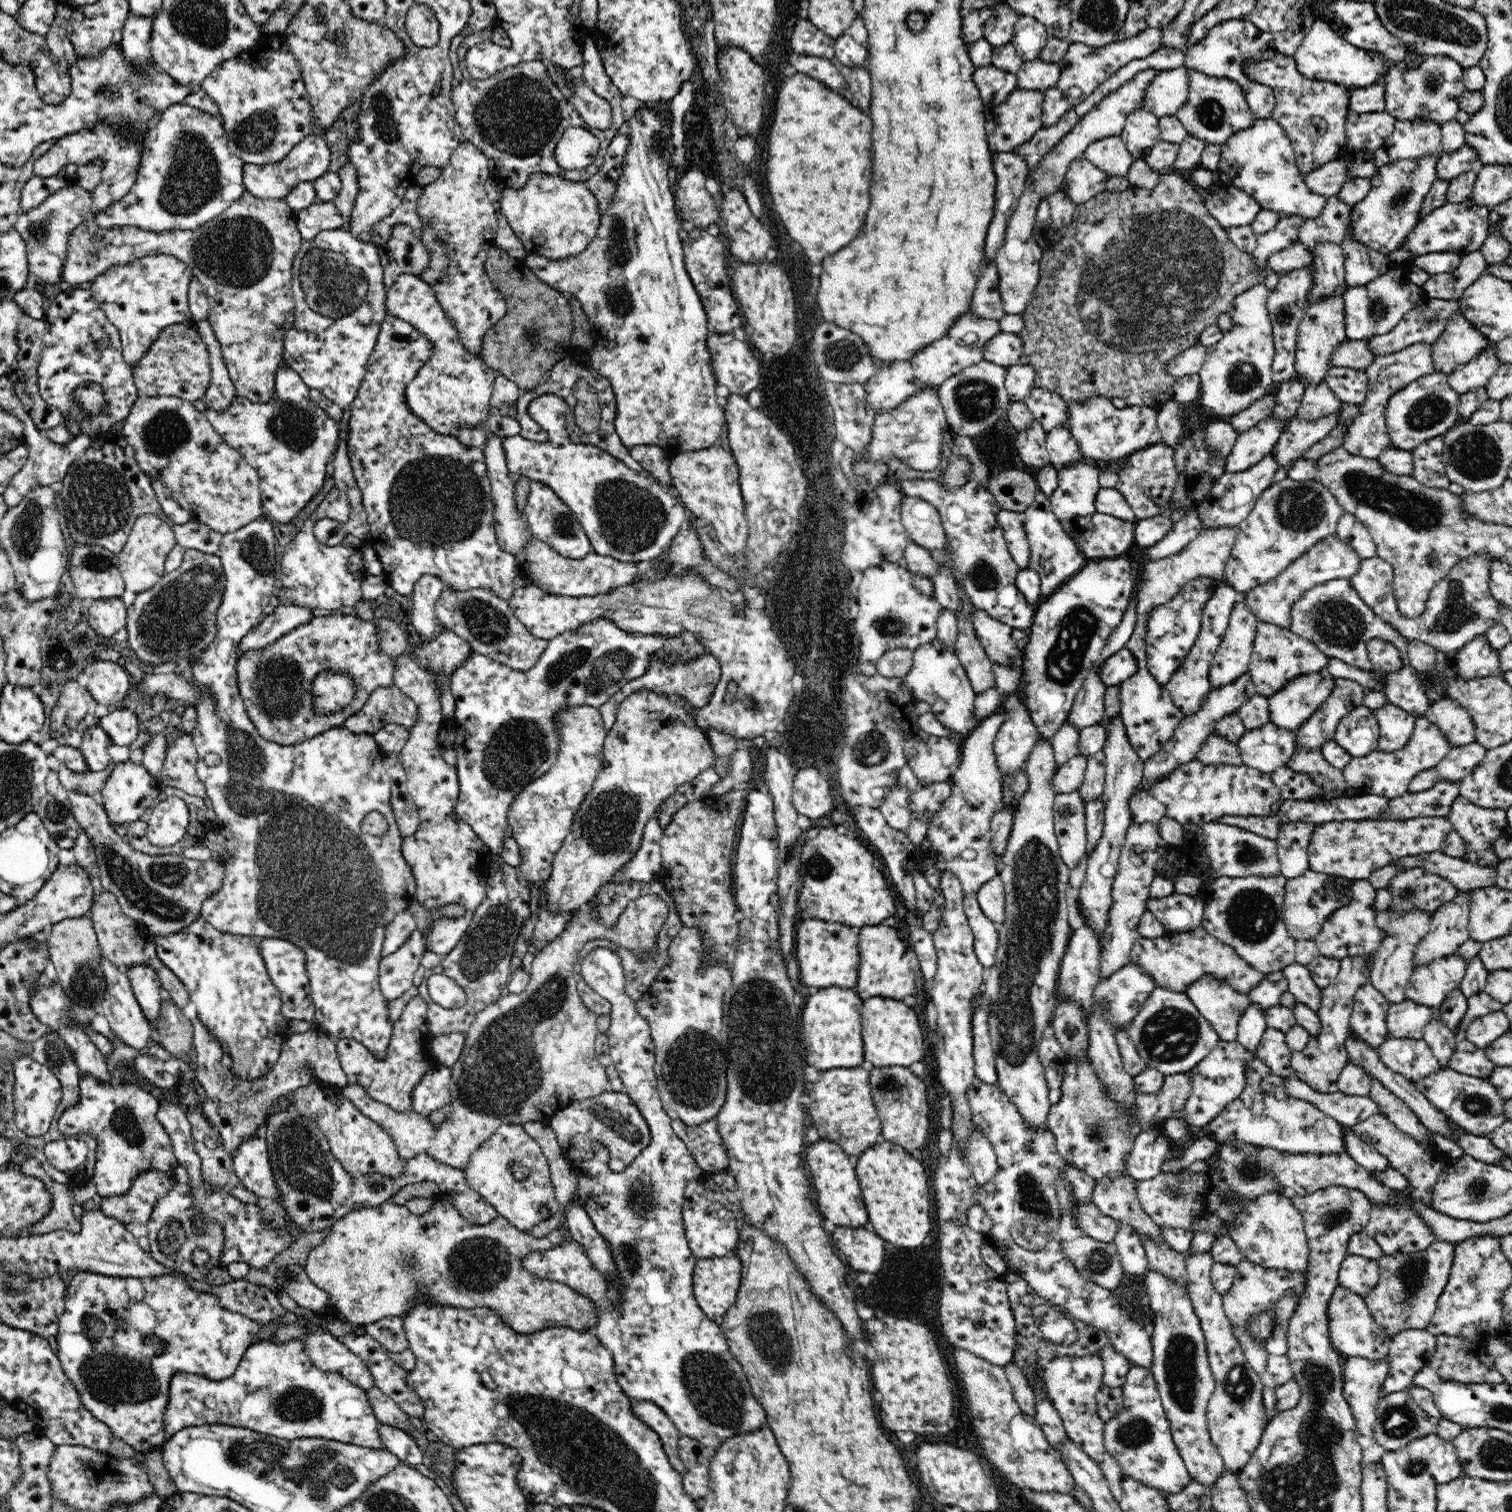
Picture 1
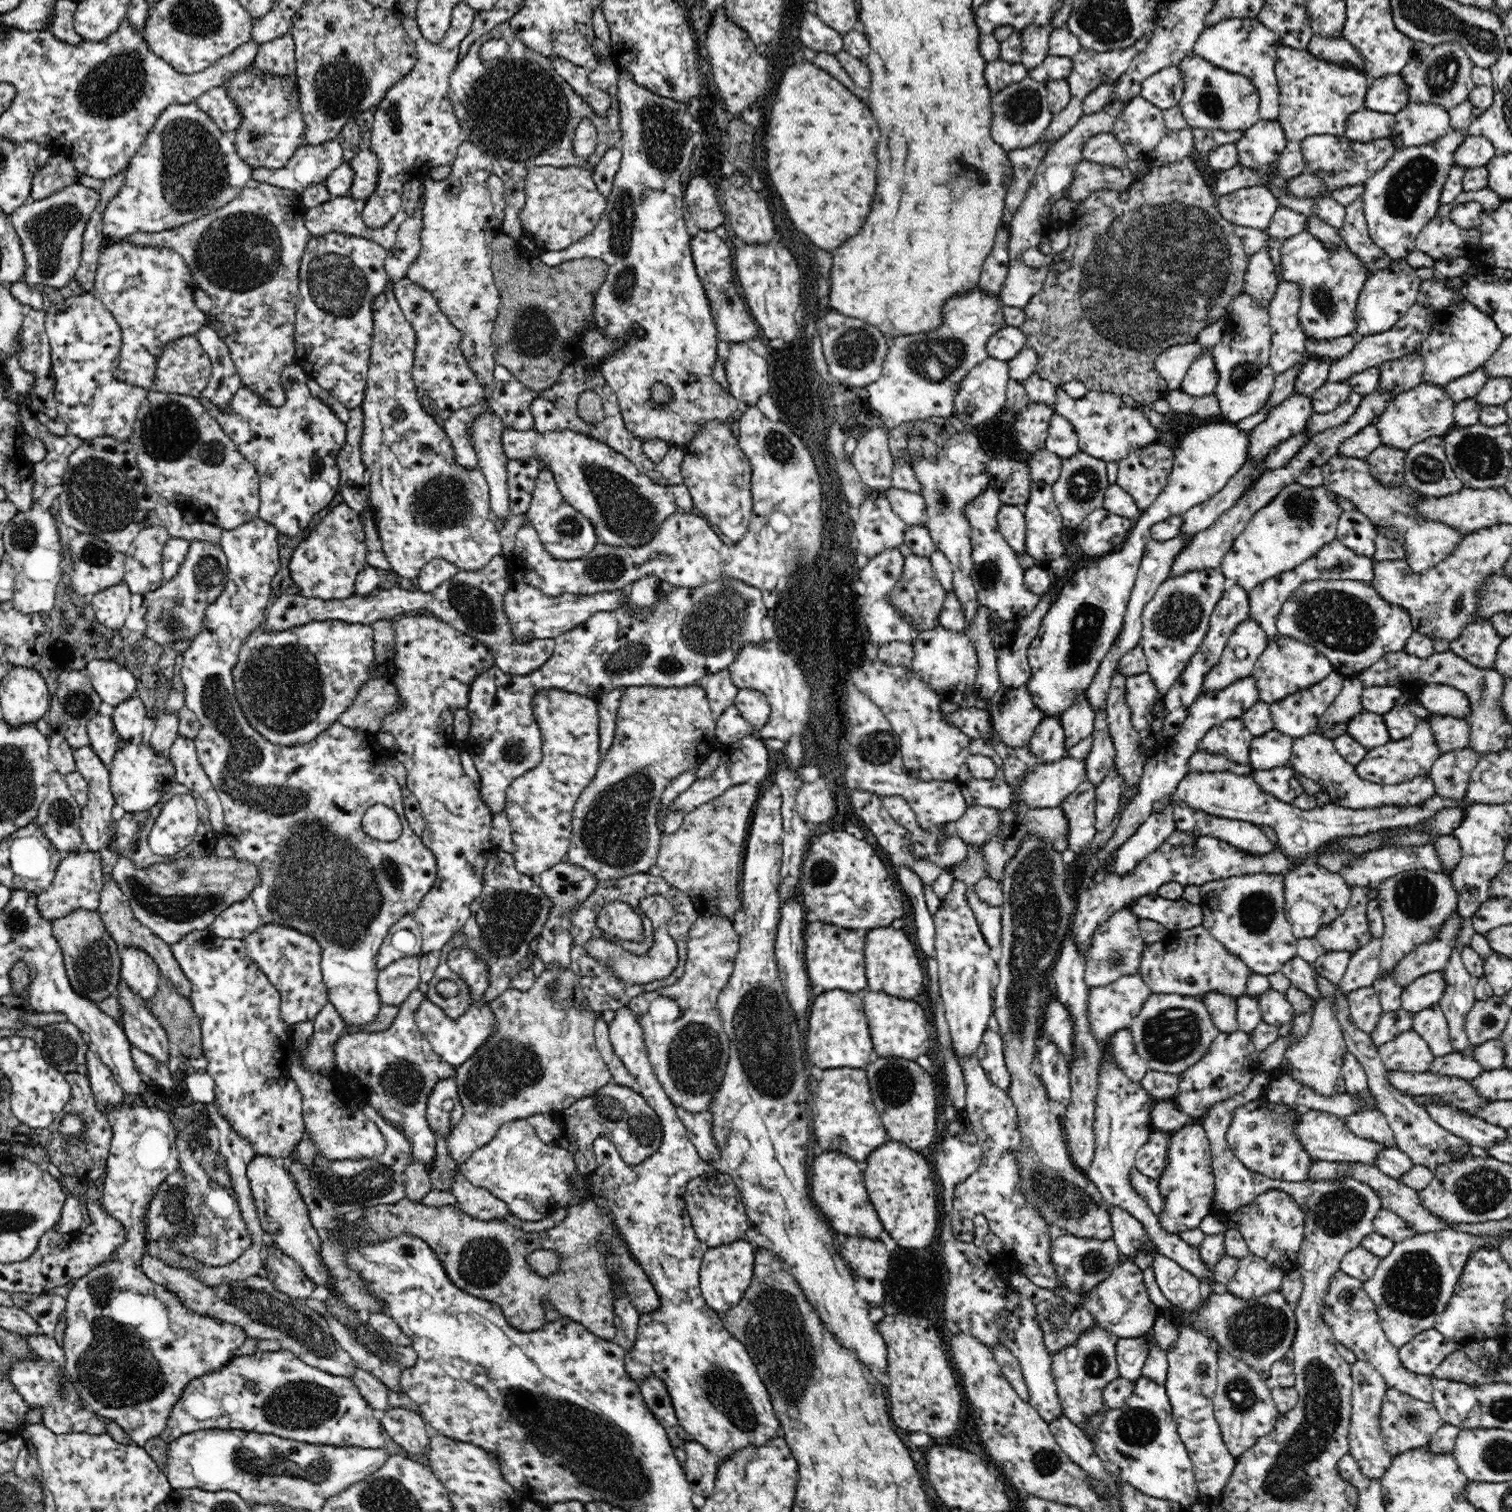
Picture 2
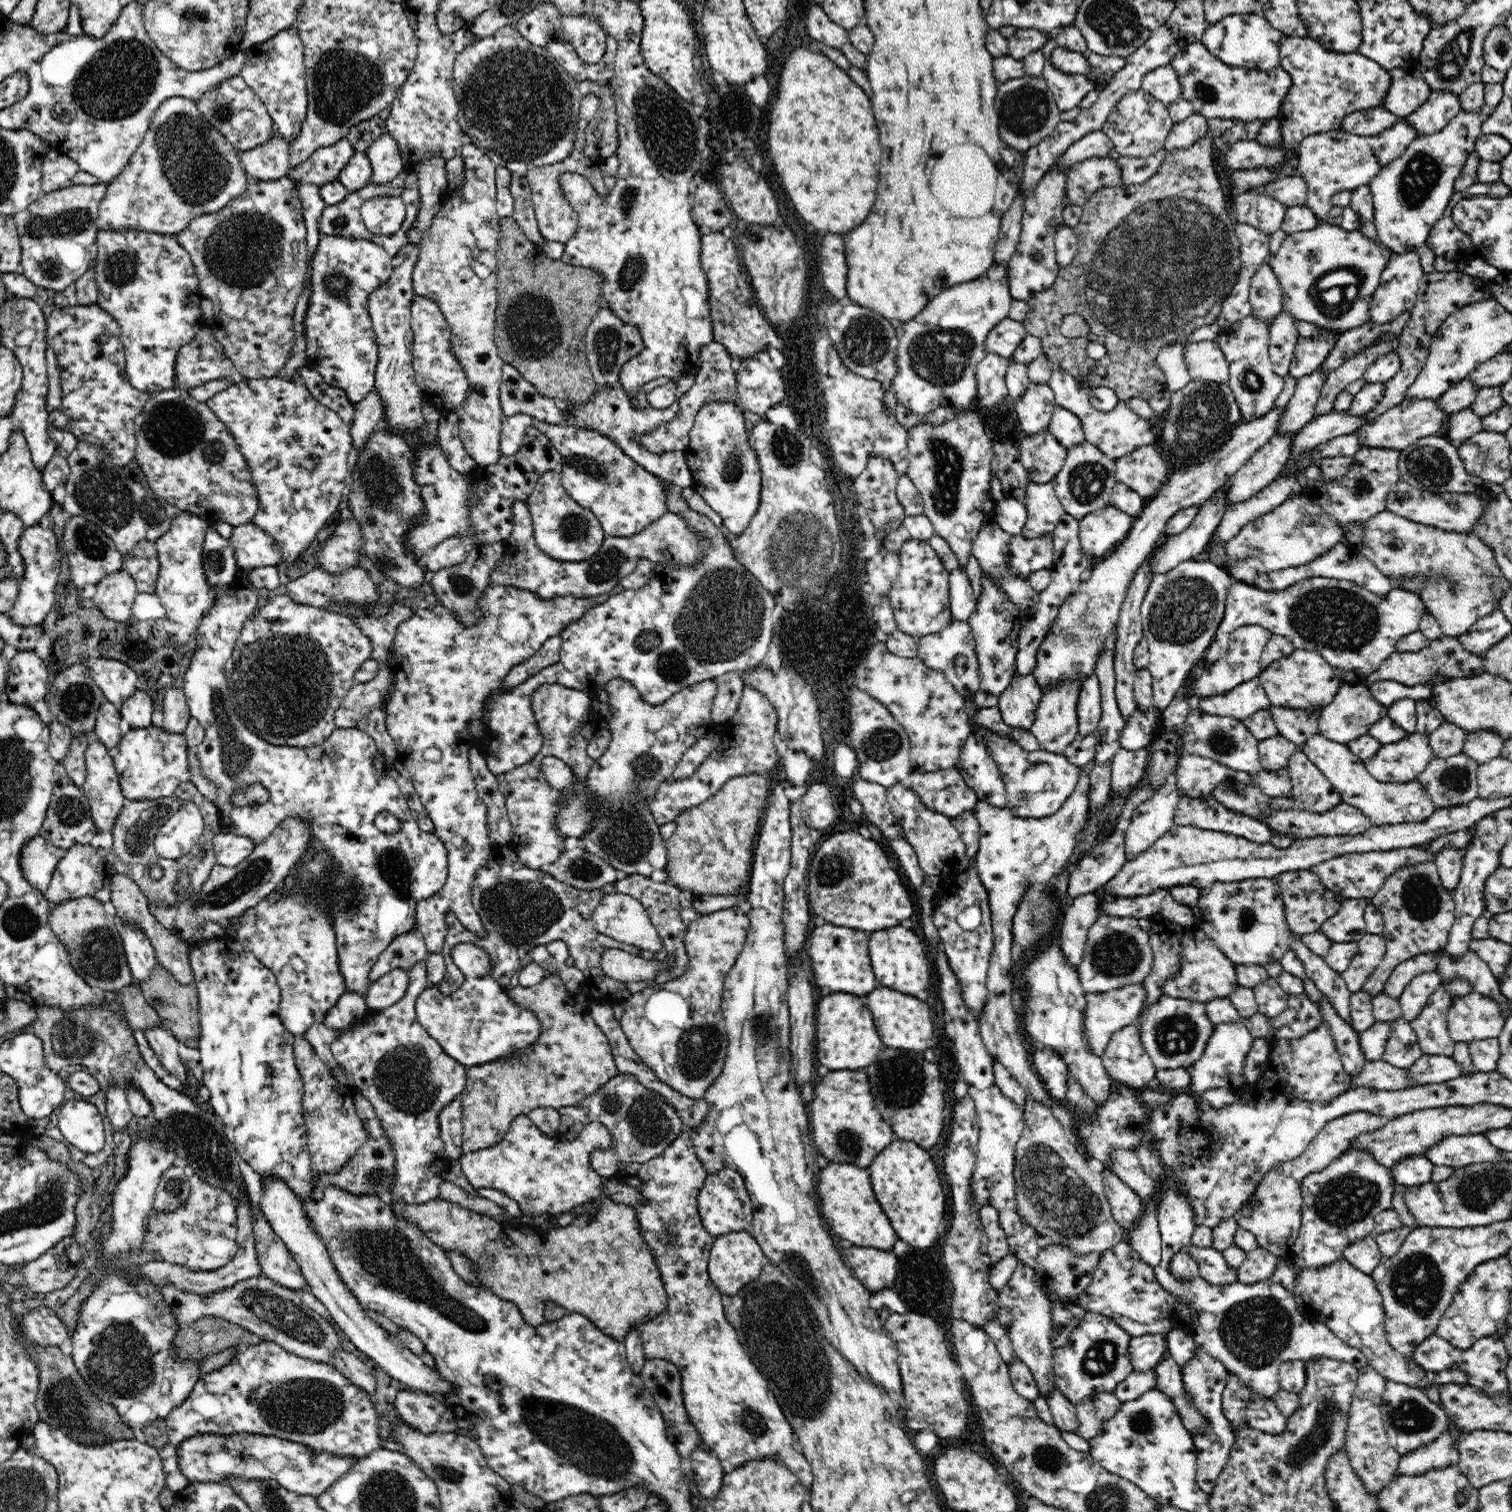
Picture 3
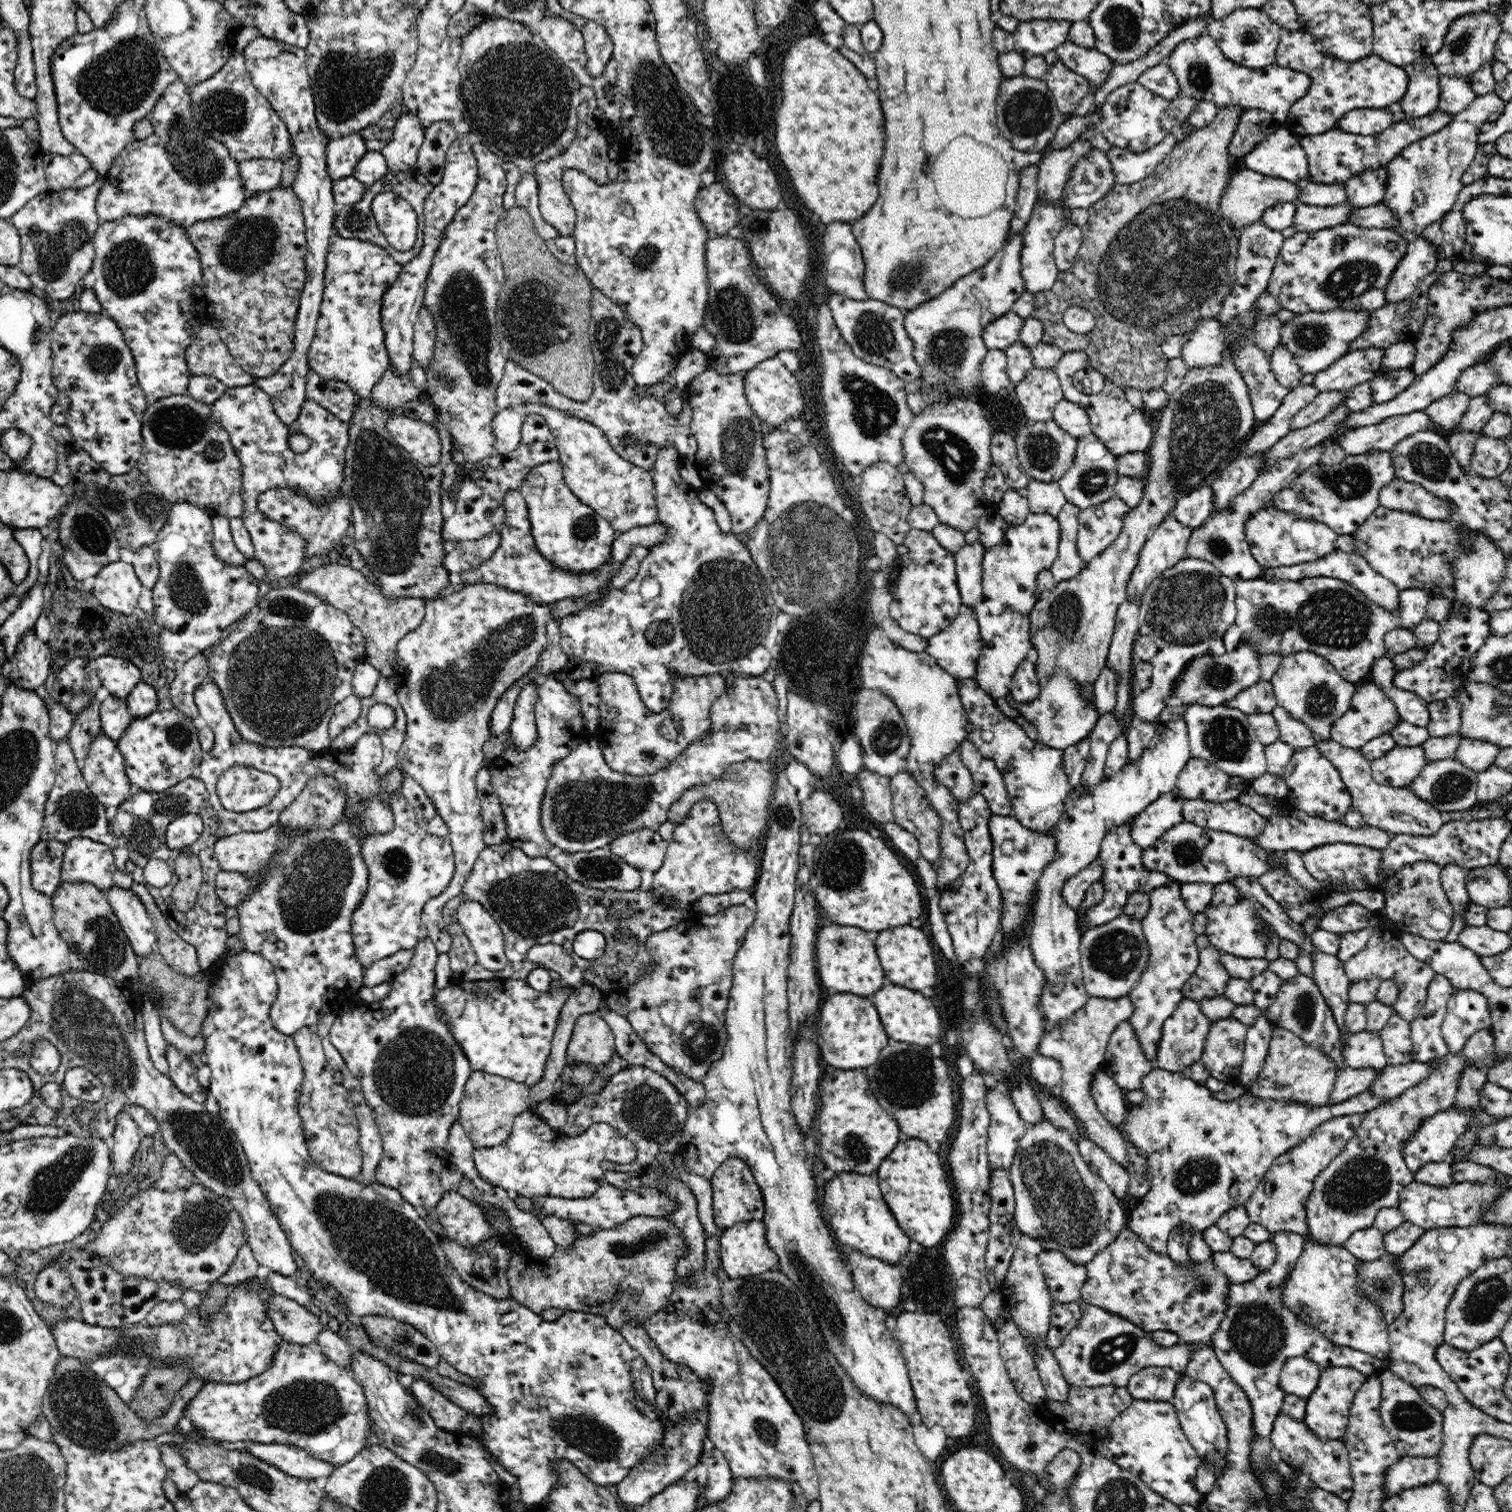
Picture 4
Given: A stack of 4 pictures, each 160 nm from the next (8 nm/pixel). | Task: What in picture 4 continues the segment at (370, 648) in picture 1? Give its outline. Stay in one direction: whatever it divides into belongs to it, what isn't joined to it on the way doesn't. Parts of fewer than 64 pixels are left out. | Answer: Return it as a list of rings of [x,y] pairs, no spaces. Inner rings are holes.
[[[295,585],[285,587],[277,587],[270,589],[260,600],[256,606],[253,606],[244,617],[236,624],[236,628],[221,641],[216,647],[212,647],[212,656],[209,658],[209,674],[212,683],[220,689],[222,697],[224,697],[224,705],[236,725],[236,729],[244,741],[254,742],[264,747],[280,748],[297,746],[311,751],[322,751],[331,746],[332,739],[329,735],[329,722],[334,714],[336,705],[342,702],[347,696],[353,695],[352,676],[359,664],[367,662],[367,654],[365,651],[365,640],[362,631],[356,628],[356,625],[350,620],[350,617],[342,610],[338,610],[330,606],[311,592],[306,592]]]

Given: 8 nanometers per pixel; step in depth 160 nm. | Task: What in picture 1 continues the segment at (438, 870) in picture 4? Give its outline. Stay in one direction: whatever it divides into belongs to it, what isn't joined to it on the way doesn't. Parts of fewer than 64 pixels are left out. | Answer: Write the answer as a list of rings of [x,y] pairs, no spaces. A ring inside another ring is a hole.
[[[264,516],[249,522],[236,532],[230,532],[223,536],[223,544],[220,545],[218,556],[221,558],[223,566],[222,582],[225,584],[225,588],[222,602],[216,610],[218,634],[208,644],[208,648],[199,655],[201,660],[192,666],[194,682],[196,686],[202,687],[202,702],[194,706],[197,710],[197,723],[195,729],[190,733],[197,750],[196,769],[198,779],[205,784],[206,793],[212,801],[217,816],[217,829],[226,839],[224,856],[221,859],[225,872],[223,885],[217,890],[216,896],[210,896],[208,900],[204,900],[201,915],[206,922],[209,922],[220,932],[257,938],[281,938],[301,948],[307,958],[306,972],[309,978],[309,995],[312,997],[315,1008],[312,1021],[319,1024],[333,1039],[354,1038],[354,1040],[362,1043],[376,1057],[376,1060],[384,1060],[391,1042],[393,1022],[388,1017],[388,1001],[379,987],[381,950],[388,924],[394,920],[397,914],[409,909],[410,902],[413,902],[416,898],[417,882],[411,871],[413,868],[410,868],[410,865],[402,856],[401,843],[404,837],[400,835],[400,829],[394,821],[392,807],[390,807],[392,786],[387,774],[386,753],[374,740],[373,735],[370,733],[356,734],[345,727],[330,728],[330,730],[326,730],[318,736],[313,736],[310,740],[300,744],[284,746],[272,743],[260,736],[244,706],[237,683],[237,648],[239,640],[242,640],[242,637],[248,634],[248,631],[262,621],[264,608],[270,604],[270,598],[272,598],[272,594],[275,594],[274,588],[279,585],[278,580],[274,577],[276,575],[274,570],[274,566],[276,566],[275,543],[274,523],[264,518]],[[376,810],[384,815],[388,825],[390,825],[390,828],[388,828],[390,832],[386,832],[384,836],[372,836],[361,830],[362,818],[368,812],[376,812]]]

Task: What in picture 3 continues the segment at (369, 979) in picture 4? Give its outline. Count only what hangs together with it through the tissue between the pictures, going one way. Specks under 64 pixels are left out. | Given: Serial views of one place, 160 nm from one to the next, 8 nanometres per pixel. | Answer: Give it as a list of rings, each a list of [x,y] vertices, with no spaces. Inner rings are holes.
[[[417,927],[395,936],[394,940],[380,953],[368,974],[368,979],[375,981],[390,970],[410,969],[416,962],[425,960],[430,952],[424,940]],[[346,992],[341,994],[340,998],[337,998],[337,1003],[331,1009],[328,1009],[323,1023],[326,1028],[334,1030],[346,1028],[346,1026],[361,1021],[367,1010],[365,997],[362,997],[359,993]]]

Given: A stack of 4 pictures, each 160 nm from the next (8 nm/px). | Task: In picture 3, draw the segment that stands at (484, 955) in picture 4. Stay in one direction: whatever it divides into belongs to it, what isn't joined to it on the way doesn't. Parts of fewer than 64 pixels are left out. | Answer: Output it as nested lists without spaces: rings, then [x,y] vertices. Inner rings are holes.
[[[492,584],[480,594],[478,607],[482,609],[484,618],[476,626],[464,626],[457,621],[449,608],[441,604],[433,608],[414,610],[413,615],[396,627],[393,653],[390,658],[390,669],[395,676],[394,690],[384,707],[388,732],[396,743],[397,763],[410,772],[414,789],[434,823],[433,834],[444,843],[448,851],[448,874],[444,886],[436,892],[436,895],[416,906],[416,927],[425,938],[424,942],[430,954],[442,953],[447,934],[447,912],[454,912],[474,940],[476,937],[486,936],[486,930],[474,909],[471,897],[476,870],[486,864],[492,842],[489,839],[487,806],[477,793],[468,761],[470,747],[480,742],[469,734],[468,722],[481,720],[485,704],[488,702],[487,698],[500,690],[505,676],[514,665],[540,652],[541,646],[549,638],[559,636],[570,622],[582,618],[586,610],[590,610],[591,604],[590,600],[584,597],[564,595],[543,599],[529,590]],[[428,748],[438,748],[440,760],[430,760],[426,756]]]

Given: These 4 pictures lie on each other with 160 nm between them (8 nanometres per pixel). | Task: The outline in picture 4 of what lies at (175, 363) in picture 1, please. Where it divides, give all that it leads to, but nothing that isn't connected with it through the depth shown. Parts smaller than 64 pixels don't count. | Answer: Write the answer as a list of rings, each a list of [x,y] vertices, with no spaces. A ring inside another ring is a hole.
[[[212,321],[206,322],[195,340],[188,346],[186,361],[190,374],[213,376],[230,388],[255,382],[255,378],[244,372],[229,354]]]

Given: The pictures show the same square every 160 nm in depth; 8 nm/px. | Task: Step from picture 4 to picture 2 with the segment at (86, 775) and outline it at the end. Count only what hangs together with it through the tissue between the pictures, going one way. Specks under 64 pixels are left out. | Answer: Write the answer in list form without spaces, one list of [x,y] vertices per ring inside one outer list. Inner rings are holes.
[[[89,747],[73,749],[73,757],[78,773],[88,782],[88,803],[81,810],[80,831],[84,844],[90,852],[98,852],[104,844],[111,839],[110,824],[114,822],[110,815],[111,810],[116,806],[116,800],[110,791],[110,772],[109,768],[102,763],[100,757]]]

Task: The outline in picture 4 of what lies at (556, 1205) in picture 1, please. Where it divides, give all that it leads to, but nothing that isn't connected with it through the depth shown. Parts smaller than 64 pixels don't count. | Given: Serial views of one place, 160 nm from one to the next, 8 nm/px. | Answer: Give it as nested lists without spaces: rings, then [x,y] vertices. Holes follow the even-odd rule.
[[[532,1110],[516,1116],[512,1134],[502,1144],[473,1150],[476,1170],[482,1180],[529,1199],[534,1196],[570,1199],[592,1196],[606,1183],[602,1164],[625,1165],[636,1157],[637,1148],[633,1142],[620,1136],[612,1125],[594,1123],[578,1136],[568,1136],[562,1130],[550,1128]]]

